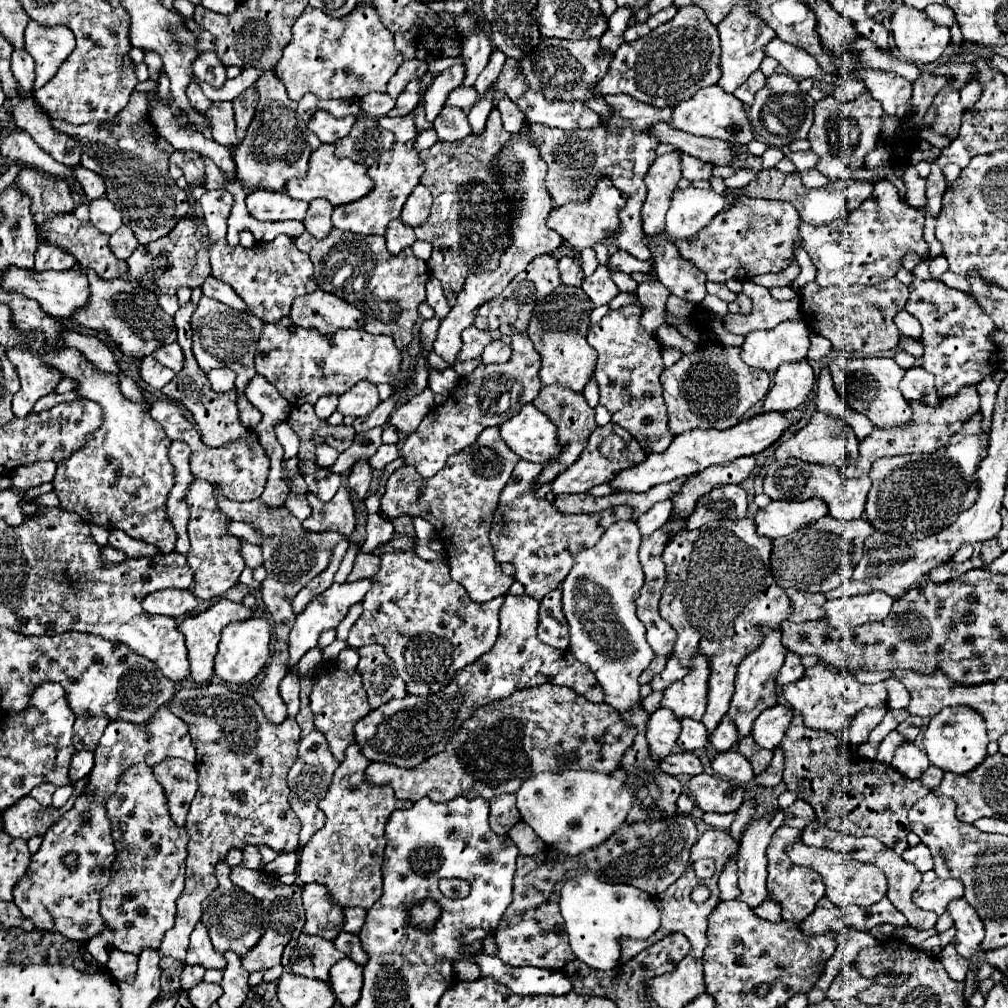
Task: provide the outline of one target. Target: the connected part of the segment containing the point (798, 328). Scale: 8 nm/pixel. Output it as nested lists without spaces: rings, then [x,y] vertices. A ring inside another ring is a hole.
[[[783,321],[773,329],[751,331],[745,335],[741,359],[751,367],[773,373],[783,363],[807,359],[809,333],[803,321]]]

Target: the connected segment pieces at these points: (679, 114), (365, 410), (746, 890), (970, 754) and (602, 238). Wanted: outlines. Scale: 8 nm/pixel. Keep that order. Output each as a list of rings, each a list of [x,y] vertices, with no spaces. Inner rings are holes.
[[[711,85],[703,91],[697,91],[693,99],[687,99],[685,103],[679,103],[673,109],[673,117],[669,123],[673,129],[681,129],[699,137],[715,137],[715,139],[725,139],[729,143],[737,145],[747,145],[753,139],[751,125],[747,121],[747,115],[743,111],[743,103],[735,99],[733,95],[725,95],[719,85]]]
[[[361,381],[339,397],[337,411],[349,417],[365,417],[379,405],[379,401],[381,399],[377,395],[377,387],[369,381]]]
[[[777,809],[771,817],[763,815],[761,819],[755,819],[747,825],[747,829],[741,835],[739,841],[739,889],[743,891],[739,895],[739,901],[745,901],[749,907],[757,907],[761,901],[767,899],[767,887],[765,887],[765,879],[767,879],[767,857],[765,857],[765,849],[771,841],[771,835],[783,825],[783,809]]]
[[[945,707],[945,711],[937,713],[929,721],[923,737],[931,765],[953,773],[965,773],[977,767],[977,763],[987,757],[987,743],[989,739],[985,733],[985,721],[981,719],[981,715],[977,715],[977,711],[969,707]]]
[[[603,175],[603,177],[597,179],[597,183],[593,187],[593,193],[589,195],[587,201],[553,207],[549,217],[547,217],[547,225],[551,229],[555,229],[563,237],[563,241],[567,241],[577,251],[593,247],[597,243],[603,243],[603,245],[609,247],[609,245],[615,243],[615,237],[621,229],[621,221],[619,221],[617,213],[625,207],[625,203],[627,203],[627,195],[617,191],[617,187],[613,187],[609,177]]]

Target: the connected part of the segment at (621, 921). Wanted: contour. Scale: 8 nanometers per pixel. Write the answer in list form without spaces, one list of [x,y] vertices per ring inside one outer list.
[[[585,871],[563,885],[559,907],[575,957],[599,971],[609,971],[619,965],[619,941],[623,937],[645,939],[659,929],[659,911],[649,893],[633,885],[607,883],[593,871]]]

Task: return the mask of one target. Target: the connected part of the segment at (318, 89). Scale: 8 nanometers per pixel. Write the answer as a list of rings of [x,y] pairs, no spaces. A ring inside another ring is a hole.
[[[369,3],[359,5],[355,13],[343,19],[333,19],[319,9],[307,7],[293,25],[293,39],[283,49],[283,57],[275,65],[275,73],[293,101],[299,101],[305,93],[315,93],[319,99],[361,99],[371,91],[383,93],[387,81],[395,75],[401,63],[403,57],[393,45],[391,31],[381,23],[377,11]]]

